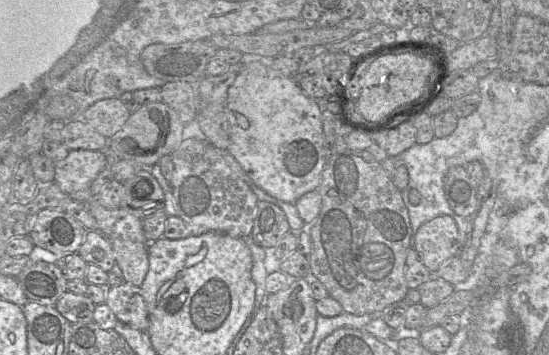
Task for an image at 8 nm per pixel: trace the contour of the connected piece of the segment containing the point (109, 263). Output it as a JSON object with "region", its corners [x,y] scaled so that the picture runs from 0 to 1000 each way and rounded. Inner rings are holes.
{"region":[[[158,651],[142,718],[158,741],[199,766],[211,741],[202,682],[180,651]]]}

